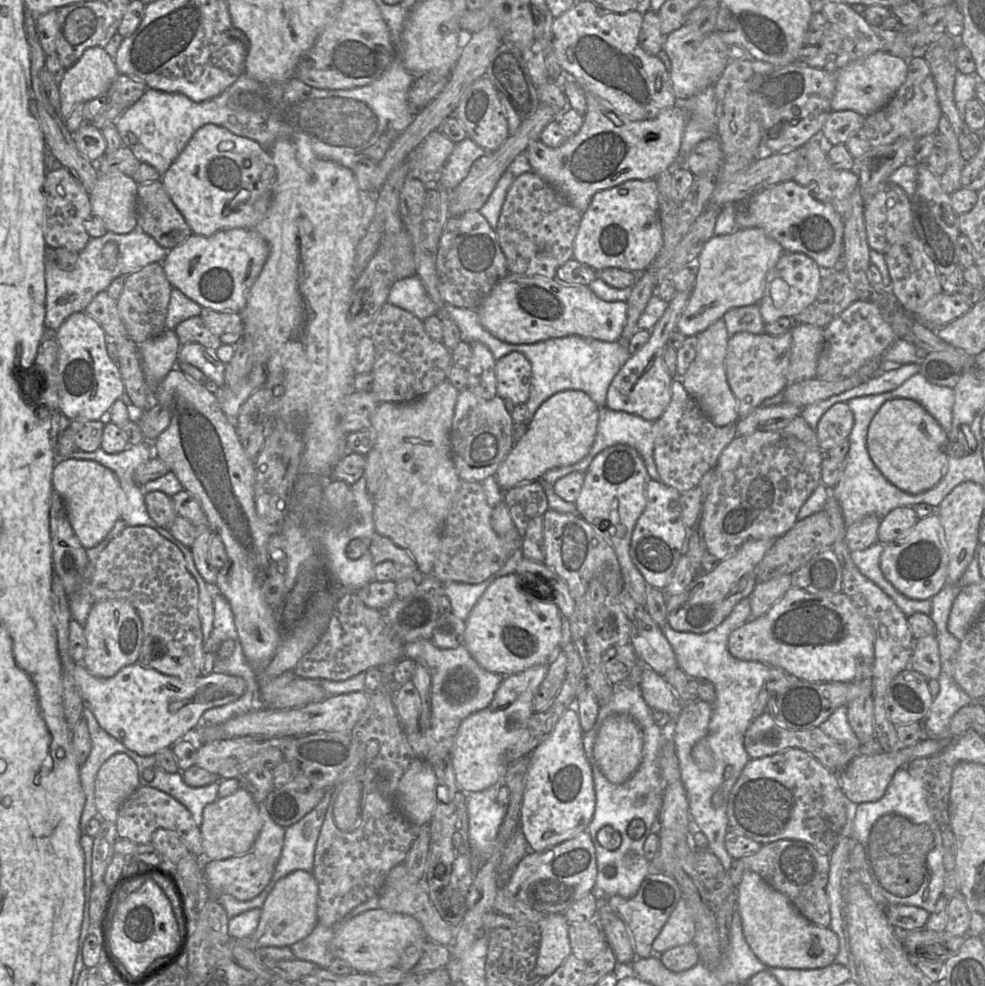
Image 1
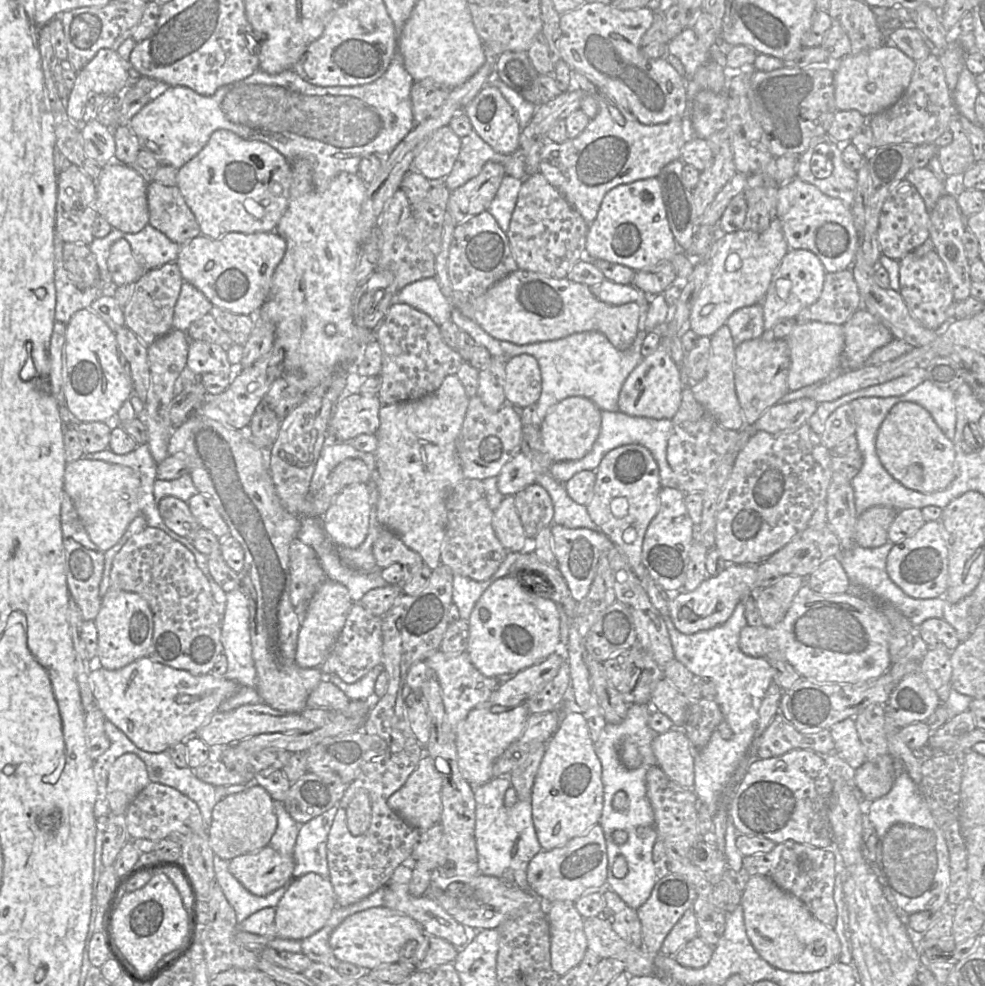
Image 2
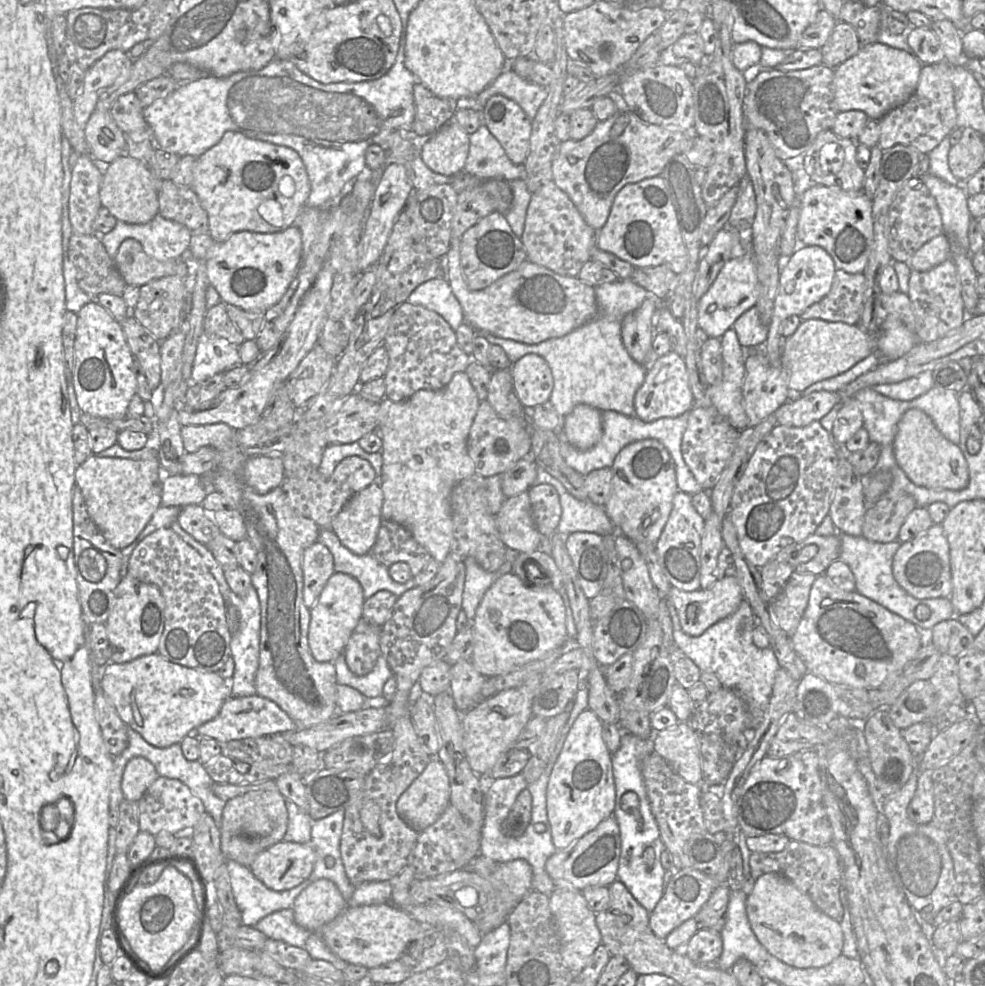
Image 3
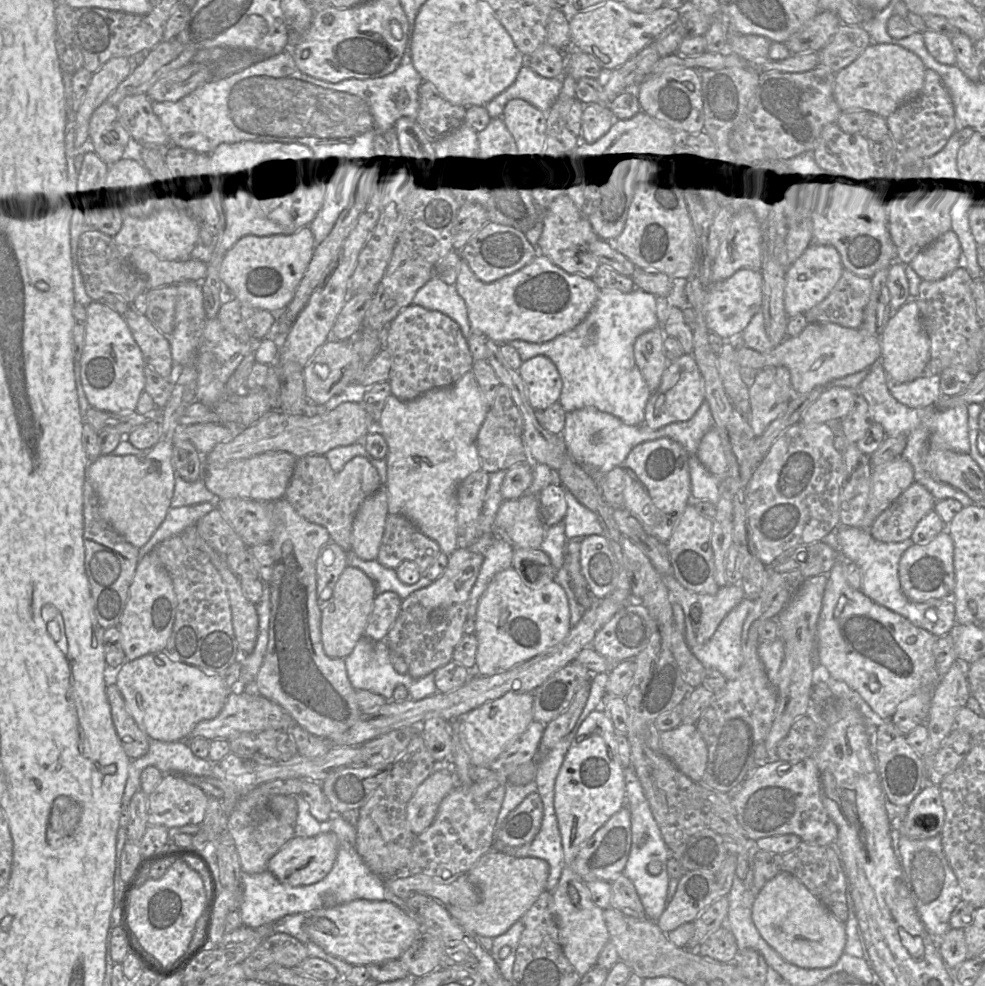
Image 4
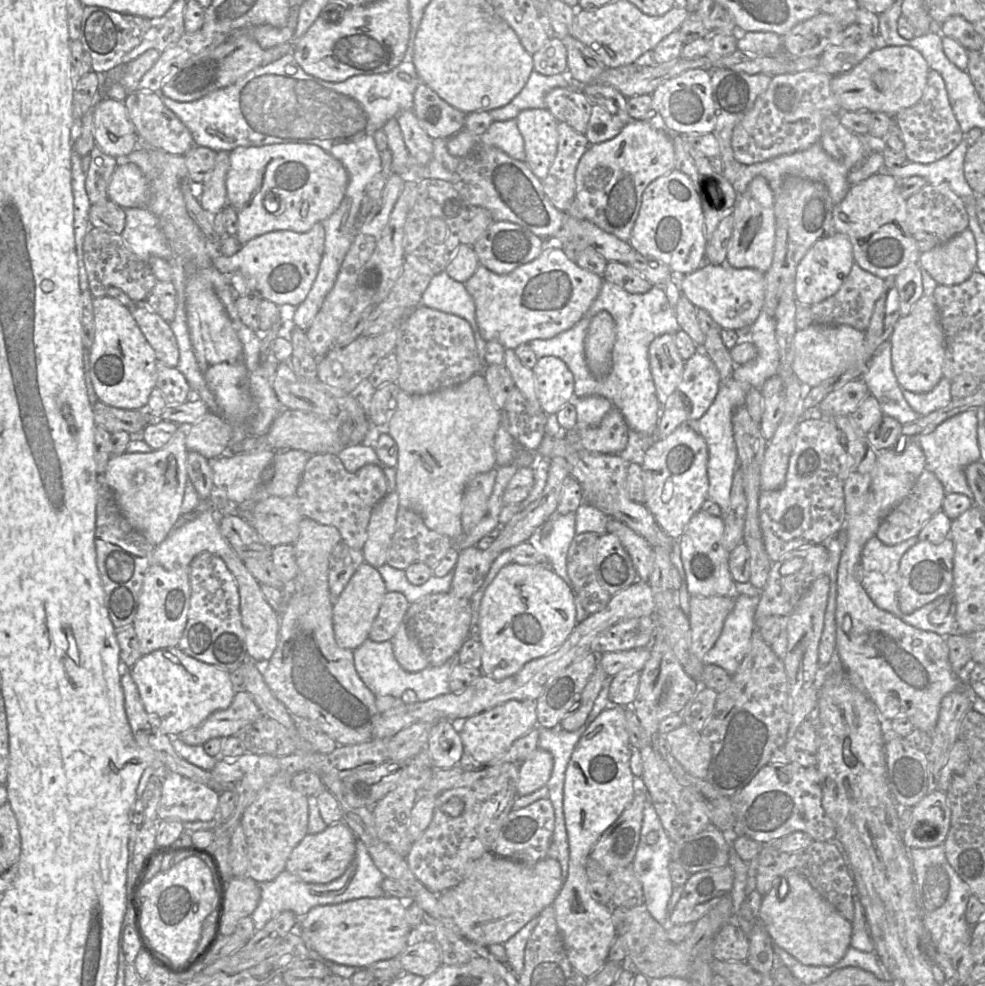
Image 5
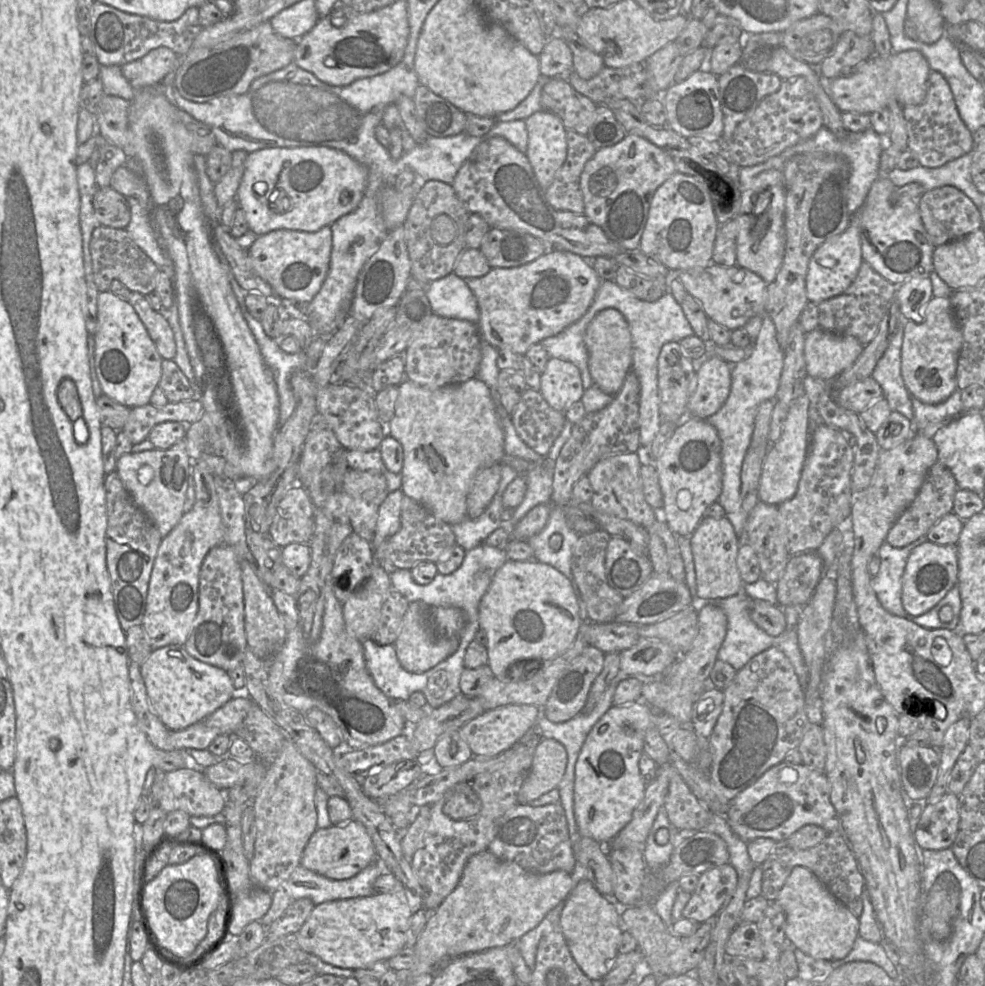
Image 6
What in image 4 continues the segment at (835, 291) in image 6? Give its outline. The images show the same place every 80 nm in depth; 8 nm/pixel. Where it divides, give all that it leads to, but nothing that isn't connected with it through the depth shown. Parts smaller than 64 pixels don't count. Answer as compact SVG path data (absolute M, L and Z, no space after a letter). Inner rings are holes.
M812 243L785 271L784 306L788 317L804 314L822 302L833 290L844 270L832 245Z

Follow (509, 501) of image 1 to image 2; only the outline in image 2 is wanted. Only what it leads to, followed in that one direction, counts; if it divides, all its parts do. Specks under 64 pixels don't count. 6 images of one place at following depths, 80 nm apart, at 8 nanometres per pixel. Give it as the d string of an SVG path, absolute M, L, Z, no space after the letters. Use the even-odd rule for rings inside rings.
M534 483L516 493L513 498L528 538L534 539L542 529L551 527L554 508L544 488Z

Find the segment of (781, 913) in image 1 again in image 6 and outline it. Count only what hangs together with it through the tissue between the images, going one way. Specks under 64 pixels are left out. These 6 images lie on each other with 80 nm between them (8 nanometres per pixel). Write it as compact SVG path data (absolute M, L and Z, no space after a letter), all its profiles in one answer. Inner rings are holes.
M793 868L776 900L786 913L786 938L796 949L822 960L846 957L859 936L859 917L855 916L809 869Z

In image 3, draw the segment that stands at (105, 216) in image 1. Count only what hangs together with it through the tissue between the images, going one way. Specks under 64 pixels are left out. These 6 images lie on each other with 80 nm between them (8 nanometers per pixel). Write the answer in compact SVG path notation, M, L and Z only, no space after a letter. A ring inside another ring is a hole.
M120 155L103 174L100 186L102 207L118 220L128 224L145 224L151 221L159 210L159 190L161 182L141 161L127 155Z

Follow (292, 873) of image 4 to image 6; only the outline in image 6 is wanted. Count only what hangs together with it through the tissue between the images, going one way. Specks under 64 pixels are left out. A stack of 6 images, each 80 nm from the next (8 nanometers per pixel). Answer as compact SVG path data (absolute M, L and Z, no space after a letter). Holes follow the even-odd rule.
M351 820L344 824L317 829L302 853L300 866L334 880L348 879L377 860L376 852L365 827Z

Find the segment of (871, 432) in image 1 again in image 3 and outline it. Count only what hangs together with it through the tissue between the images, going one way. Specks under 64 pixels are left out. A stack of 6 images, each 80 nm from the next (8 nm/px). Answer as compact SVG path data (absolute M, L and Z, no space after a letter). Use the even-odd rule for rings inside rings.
M913 408L903 414L892 447L897 465L916 486L949 490L967 486L968 464L961 449L947 440L923 411Z

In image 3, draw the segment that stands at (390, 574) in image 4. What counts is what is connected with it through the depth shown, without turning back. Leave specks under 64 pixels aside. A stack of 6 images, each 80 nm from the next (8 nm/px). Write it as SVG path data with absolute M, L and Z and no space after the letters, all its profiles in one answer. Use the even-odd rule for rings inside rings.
M320 529L317 542L331 552L335 573L347 574L360 583L365 600L381 590L400 597L416 587L413 578L404 584L395 582L389 575L388 567L380 564L372 554L358 556L350 552L330 529Z

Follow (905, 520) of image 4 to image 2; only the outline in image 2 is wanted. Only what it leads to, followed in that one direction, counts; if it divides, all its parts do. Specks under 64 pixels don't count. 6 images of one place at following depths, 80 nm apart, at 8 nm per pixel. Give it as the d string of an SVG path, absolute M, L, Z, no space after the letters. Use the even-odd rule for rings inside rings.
M873 506L865 510L855 524L855 545L872 548L888 542L887 531L897 513L897 510L888 506Z

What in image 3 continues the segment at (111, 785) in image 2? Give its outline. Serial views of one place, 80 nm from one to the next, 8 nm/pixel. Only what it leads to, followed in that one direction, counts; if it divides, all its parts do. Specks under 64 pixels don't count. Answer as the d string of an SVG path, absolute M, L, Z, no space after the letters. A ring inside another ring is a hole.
M145 758L130 759L124 768L121 780L124 800L137 802L158 777L161 776L158 775L153 764Z

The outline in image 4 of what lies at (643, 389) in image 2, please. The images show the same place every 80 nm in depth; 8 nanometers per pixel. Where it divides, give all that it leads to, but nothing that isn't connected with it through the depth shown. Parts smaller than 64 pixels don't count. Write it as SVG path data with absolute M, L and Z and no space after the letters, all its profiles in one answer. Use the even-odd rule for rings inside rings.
M683 354L671 360L662 375L659 387L651 392L645 407L644 425L657 430L671 423L689 420L703 402L705 402L704 379L692 354Z

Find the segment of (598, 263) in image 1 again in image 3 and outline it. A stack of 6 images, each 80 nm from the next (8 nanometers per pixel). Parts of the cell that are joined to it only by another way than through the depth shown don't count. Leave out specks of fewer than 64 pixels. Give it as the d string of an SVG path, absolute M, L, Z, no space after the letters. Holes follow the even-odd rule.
M656 176L625 185L615 196L606 223L595 233L595 245L635 268L661 265L679 276L687 266L688 250L665 180Z

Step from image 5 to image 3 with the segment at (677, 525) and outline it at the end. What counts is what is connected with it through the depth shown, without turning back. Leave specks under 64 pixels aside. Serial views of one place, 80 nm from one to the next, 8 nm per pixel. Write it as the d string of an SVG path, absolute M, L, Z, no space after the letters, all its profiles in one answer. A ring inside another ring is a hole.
M647 439L624 447L616 456L611 469L612 491L604 505L605 513L613 525L634 543L644 560L644 557L650 556L651 550L655 550L655 544L672 511L674 495L679 491L674 462L668 450L659 441Z

